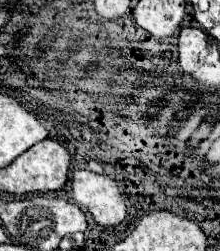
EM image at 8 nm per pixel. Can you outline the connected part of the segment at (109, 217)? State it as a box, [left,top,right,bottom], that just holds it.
[73,169,127,227]

